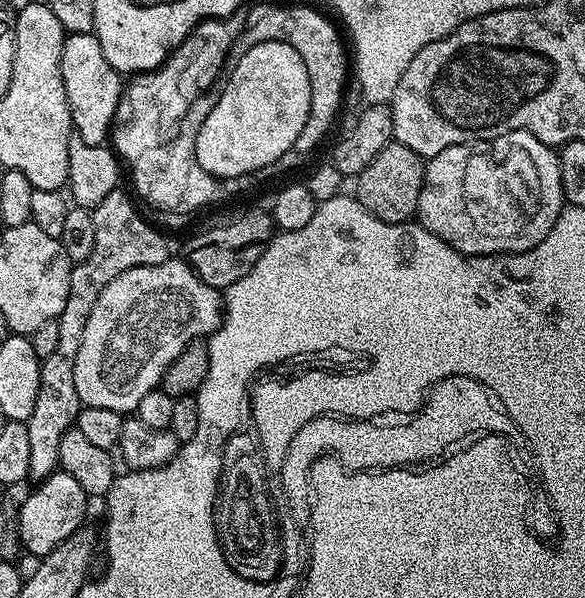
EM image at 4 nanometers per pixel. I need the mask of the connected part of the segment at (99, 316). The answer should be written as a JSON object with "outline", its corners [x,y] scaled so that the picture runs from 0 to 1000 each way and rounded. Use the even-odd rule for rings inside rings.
{"outline":[[[292,430],[274,443],[219,450],[219,457],[205,457],[205,463],[198,463],[198,470],[186,473],[178,483],[178,490],[171,490],[171,497],[164,497],[164,510],[157,510],[157,523],[150,523],[150,537],[144,543],[144,557],[137,570],[137,584],[130,590],[130,617],[126,619],[130,657],[145,679],[162,681],[164,684],[191,684],[210,691],[234,689],[241,667],[275,642],[287,610],[294,610],[294,604],[304,595],[308,584],[315,584],[315,577],[321,577],[321,570],[352,567],[364,560],[373,552],[374,543],[379,542],[383,500],[374,482],[342,470],[342,463],[325,448],[325,441],[309,431],[304,433],[303,430]]]}

